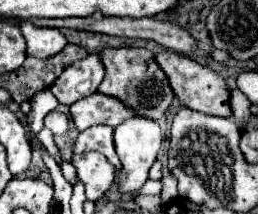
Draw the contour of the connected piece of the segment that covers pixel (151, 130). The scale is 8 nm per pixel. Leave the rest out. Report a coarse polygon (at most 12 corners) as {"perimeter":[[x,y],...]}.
{"perimeter":[[129,117],[115,129],[121,195],[149,179],[163,131]]}

